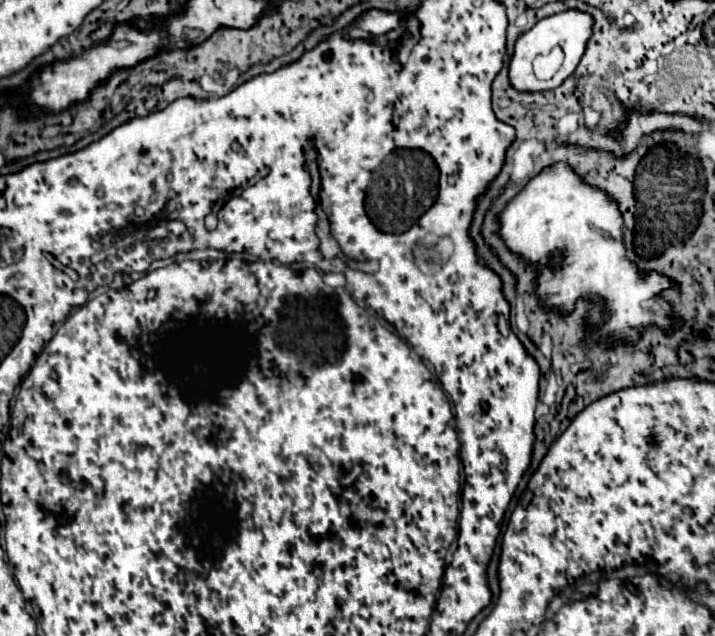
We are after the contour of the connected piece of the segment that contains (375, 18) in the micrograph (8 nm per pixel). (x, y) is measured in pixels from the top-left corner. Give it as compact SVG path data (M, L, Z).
M371 10L371 12L367 12L367 14L359 20L359 26L363 26L369 34L373 32L373 36L385 34L385 32L389 32L391 28L399 26L399 14Z

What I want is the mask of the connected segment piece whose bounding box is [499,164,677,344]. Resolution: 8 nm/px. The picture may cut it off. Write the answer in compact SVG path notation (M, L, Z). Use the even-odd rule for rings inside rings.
M555 164L547 170L543 170L539 176L535 176L501 212L501 236L507 242L507 246L513 252L519 252L525 256L529 262L537 266L539 272L539 302L541 306L553 306L561 310L563 314L569 314L577 302L577 298L603 298L607 300L609 306L605 306L605 322L591 334L587 336L587 344L593 340L599 340L603 334L611 336L613 340L629 340L635 344L639 340L639 334L643 332L645 326L657 324L665 332L669 332L677 322L669 320L667 312L669 306L663 304L663 316L657 316L647 302L655 298L663 288L669 288L671 282L657 272L651 272L647 278L641 278L637 274L637 268L625 258L625 246L623 246L623 232L621 232L621 212L617 210L617 204L607 198L605 192L599 192L579 180L579 176L567 166L567 164ZM555 250L565 250L565 264L559 270L553 270L547 266L549 254Z

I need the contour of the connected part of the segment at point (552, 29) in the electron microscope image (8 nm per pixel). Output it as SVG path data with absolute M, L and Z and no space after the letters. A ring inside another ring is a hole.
M569 10L569 12L563 12L563 14L543 18L529 32L521 34L515 42L515 50L513 50L513 56L511 56L511 62L509 62L509 82L511 82L511 86L515 86L515 90L519 90L519 92L545 92L545 90L553 90L553 88L561 86L561 82L567 76L573 74L573 70L577 68L577 64L579 64L579 60L585 52L587 40L591 38L591 24L593 24L593 20L591 20L589 14L579 12L579 10ZM553 46L563 48L563 54L565 54L563 66L553 78L537 80L535 74L533 74L533 66L531 66L533 58L539 56L539 54L549 54Z

